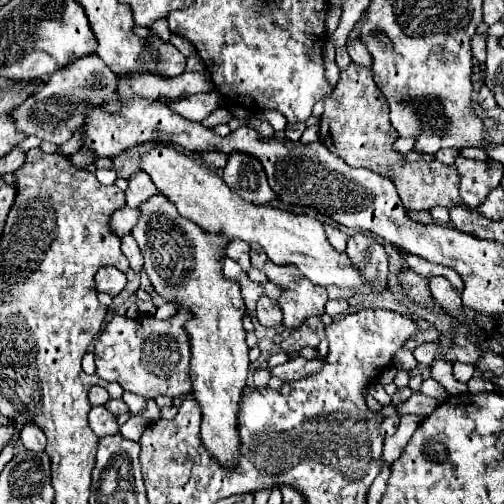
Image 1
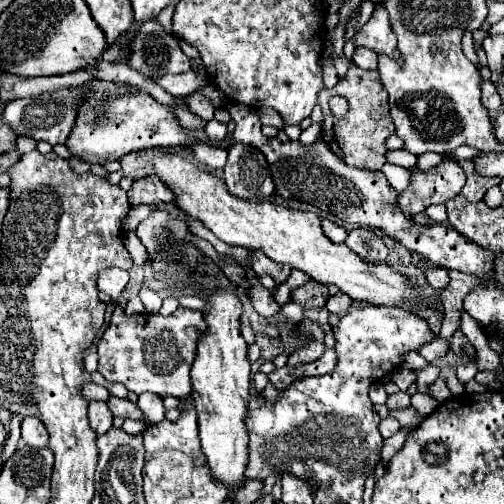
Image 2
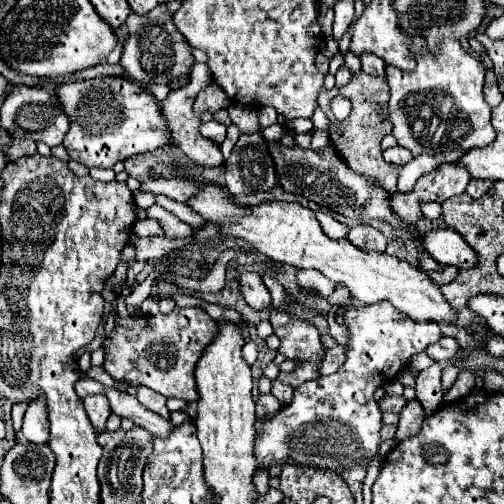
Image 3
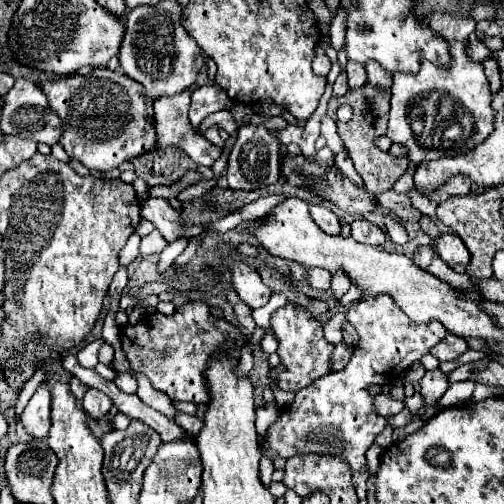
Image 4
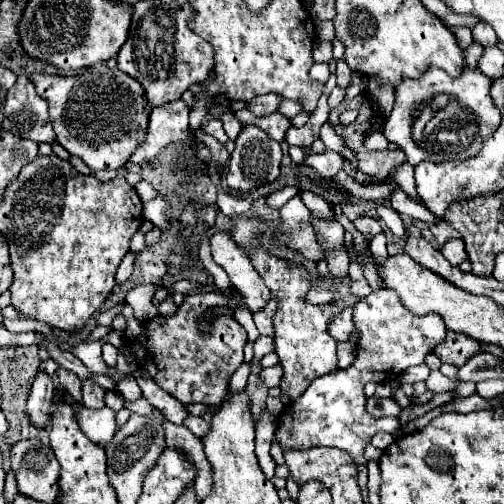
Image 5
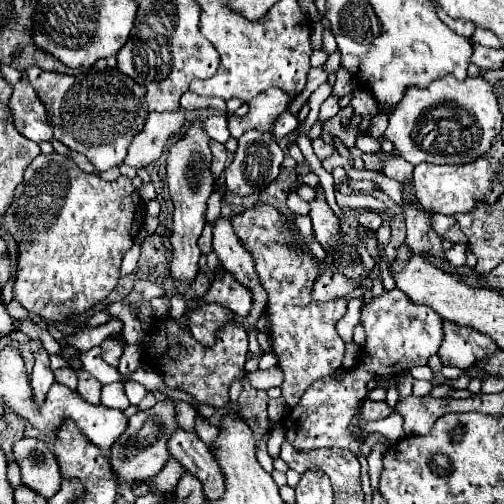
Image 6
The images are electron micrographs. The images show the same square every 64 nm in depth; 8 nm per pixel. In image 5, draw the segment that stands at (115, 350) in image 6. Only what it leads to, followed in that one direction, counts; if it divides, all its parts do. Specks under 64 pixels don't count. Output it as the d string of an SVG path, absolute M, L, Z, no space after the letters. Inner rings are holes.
M108 342L102 344L102 358L104 358L104 362L106 362L108 366L116 366L118 354L120 354L120 350L118 350L116 346L112 346L112 344L108 344Z

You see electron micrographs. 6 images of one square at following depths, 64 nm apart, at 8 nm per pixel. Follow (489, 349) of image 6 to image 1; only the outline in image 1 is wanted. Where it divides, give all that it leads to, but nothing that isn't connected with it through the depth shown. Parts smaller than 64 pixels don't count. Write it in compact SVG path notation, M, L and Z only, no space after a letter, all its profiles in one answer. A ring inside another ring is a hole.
M426 342L426 344L420 344L416 350L414 350L414 358L424 364L424 366L430 366L434 362L434 354L440 352L440 344L438 342Z

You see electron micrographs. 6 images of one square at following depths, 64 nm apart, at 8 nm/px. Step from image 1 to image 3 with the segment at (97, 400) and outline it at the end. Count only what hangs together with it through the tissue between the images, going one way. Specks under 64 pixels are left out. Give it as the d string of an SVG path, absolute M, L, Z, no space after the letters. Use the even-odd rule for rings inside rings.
M78 380L74 384L74 388L76 388L76 394L80 398L86 398L88 394L104 394L104 388L94 380Z

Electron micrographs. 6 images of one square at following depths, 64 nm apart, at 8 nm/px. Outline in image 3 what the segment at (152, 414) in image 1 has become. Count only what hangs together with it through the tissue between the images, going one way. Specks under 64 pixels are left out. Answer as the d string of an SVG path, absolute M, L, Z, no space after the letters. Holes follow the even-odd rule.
M140 386L140 390L138 390L138 398L144 398L144 400L140 400L140 404L146 406L148 410L152 410L152 412L168 418L168 416L170 416L170 410L166 408L166 398L160 396L160 394L156 394L156 392L152 392L150 388L144 388L144 390L146 390L146 392L142 392L142 386Z

